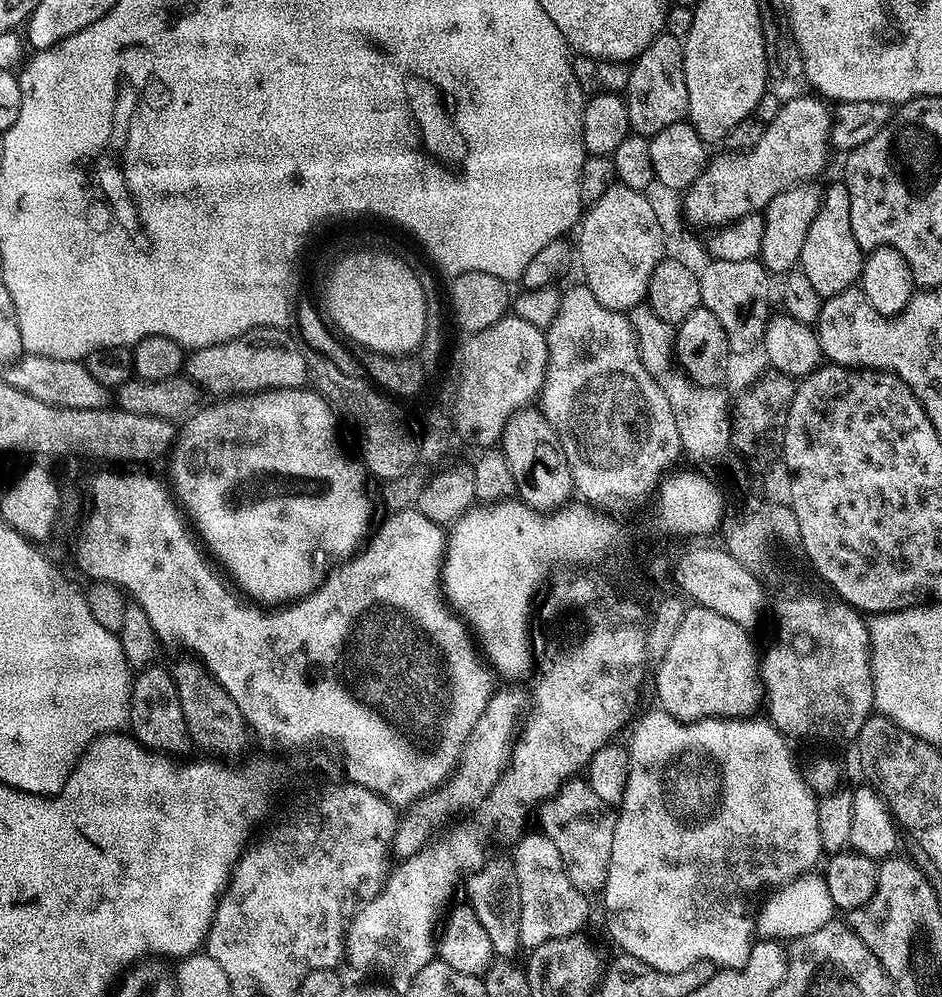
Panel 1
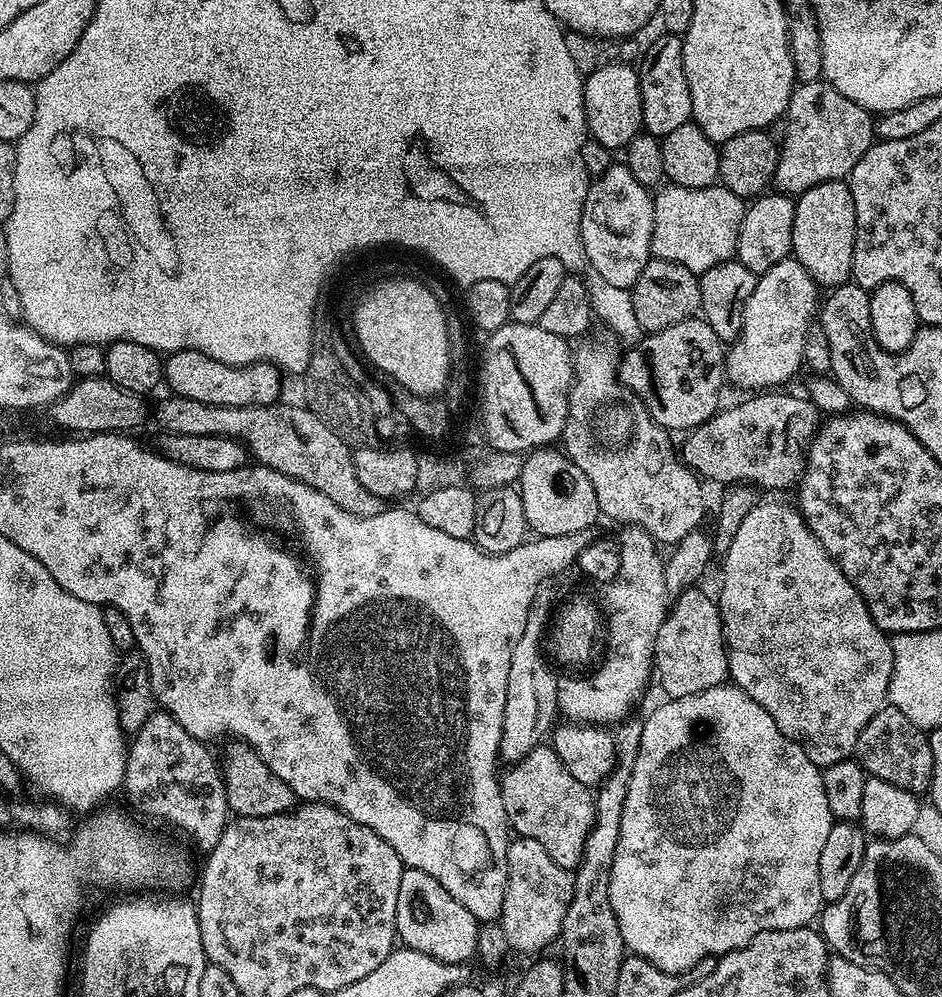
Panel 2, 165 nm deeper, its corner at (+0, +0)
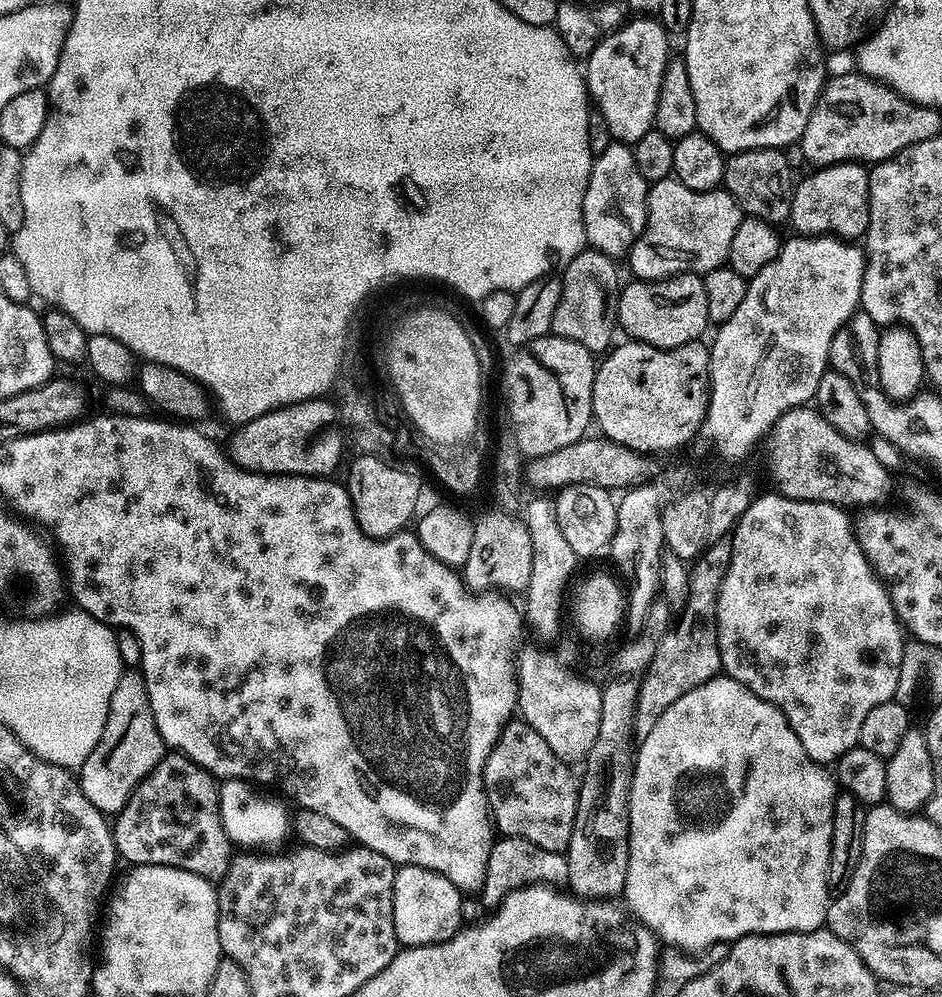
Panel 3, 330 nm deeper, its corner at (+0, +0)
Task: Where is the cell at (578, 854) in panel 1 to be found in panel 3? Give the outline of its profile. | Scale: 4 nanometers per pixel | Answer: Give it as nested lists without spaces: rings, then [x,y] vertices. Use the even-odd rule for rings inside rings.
[[[523,719],[509,720],[500,731],[498,742],[492,747],[484,767],[484,792],[488,795],[488,809],[492,811],[495,831],[501,837],[517,836],[526,842],[534,842],[534,846],[542,846],[542,850],[567,853],[580,793],[577,773],[572,772],[575,771],[562,758],[558,758],[550,746],[546,746],[546,738],[542,738],[538,730],[525,724]]]

